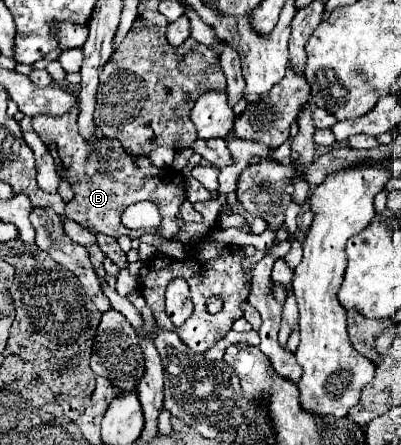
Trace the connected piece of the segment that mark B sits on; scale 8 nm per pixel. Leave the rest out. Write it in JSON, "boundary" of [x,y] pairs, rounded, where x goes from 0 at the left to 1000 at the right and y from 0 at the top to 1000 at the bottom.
{"boundary":[[[192,240],[177,245],[177,254],[162,254],[157,263],[87,263],[82,290],[92,303],[112,317],[122,330],[142,389],[162,398],[187,434],[187,443],[167,456],[162,483],[207,510],[227,519],[247,519],[257,528],[302,533],[354,528],[352,517],[312,515],[302,506],[302,479],[312,465],[342,452],[377,452],[401,474],[401,528],[411,537],[436,537],[446,510],[456,510],[451,492],[451,443],[461,443],[461,402],[426,375],[392,380],[372,366],[367,353],[327,353],[312,344],[312,335],[287,312],[257,312],[257,339],[267,344],[267,371],[277,371],[277,384],[267,384],[267,398],[237,398],[237,362],[227,362],[227,335],[217,335],[207,308],[192,299]]]}

